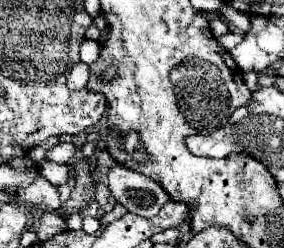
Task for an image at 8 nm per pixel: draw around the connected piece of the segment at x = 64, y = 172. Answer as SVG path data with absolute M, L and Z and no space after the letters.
M49 160L39 162L39 174L55 186L61 186L69 180L69 168L65 164L55 164Z

